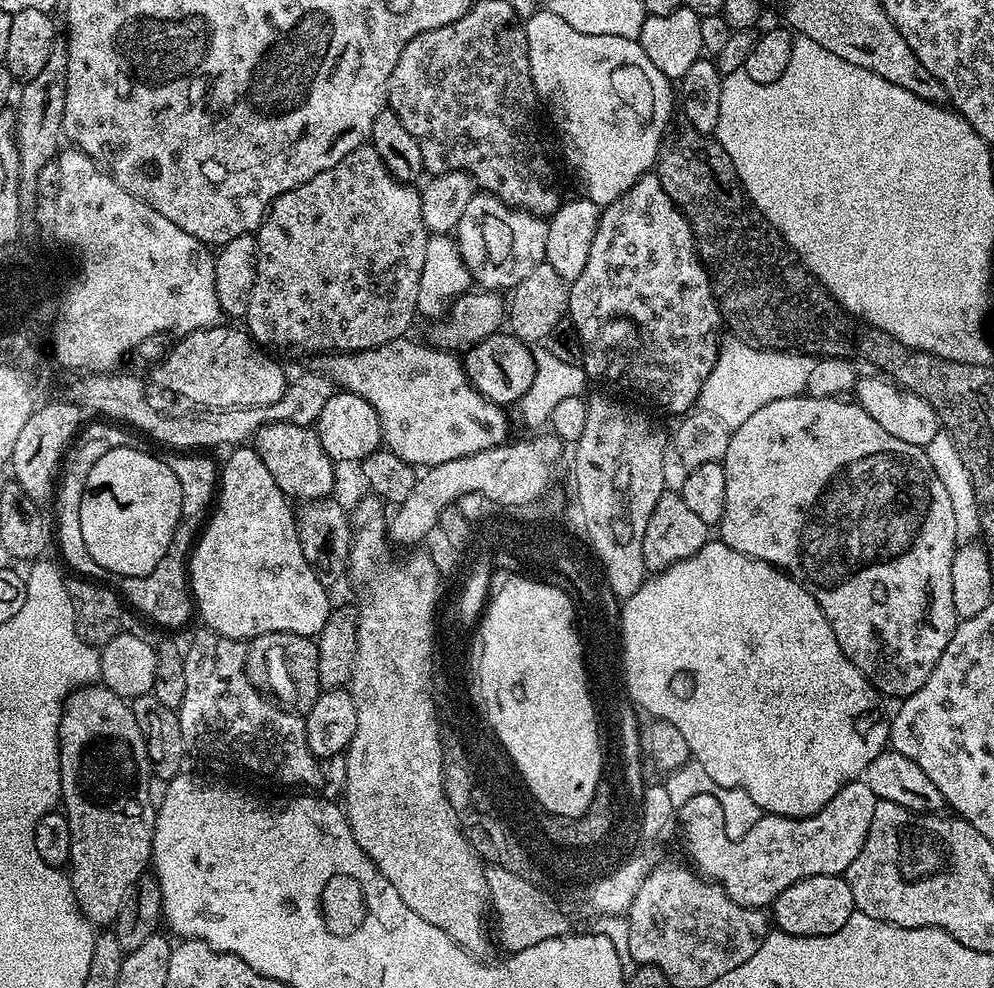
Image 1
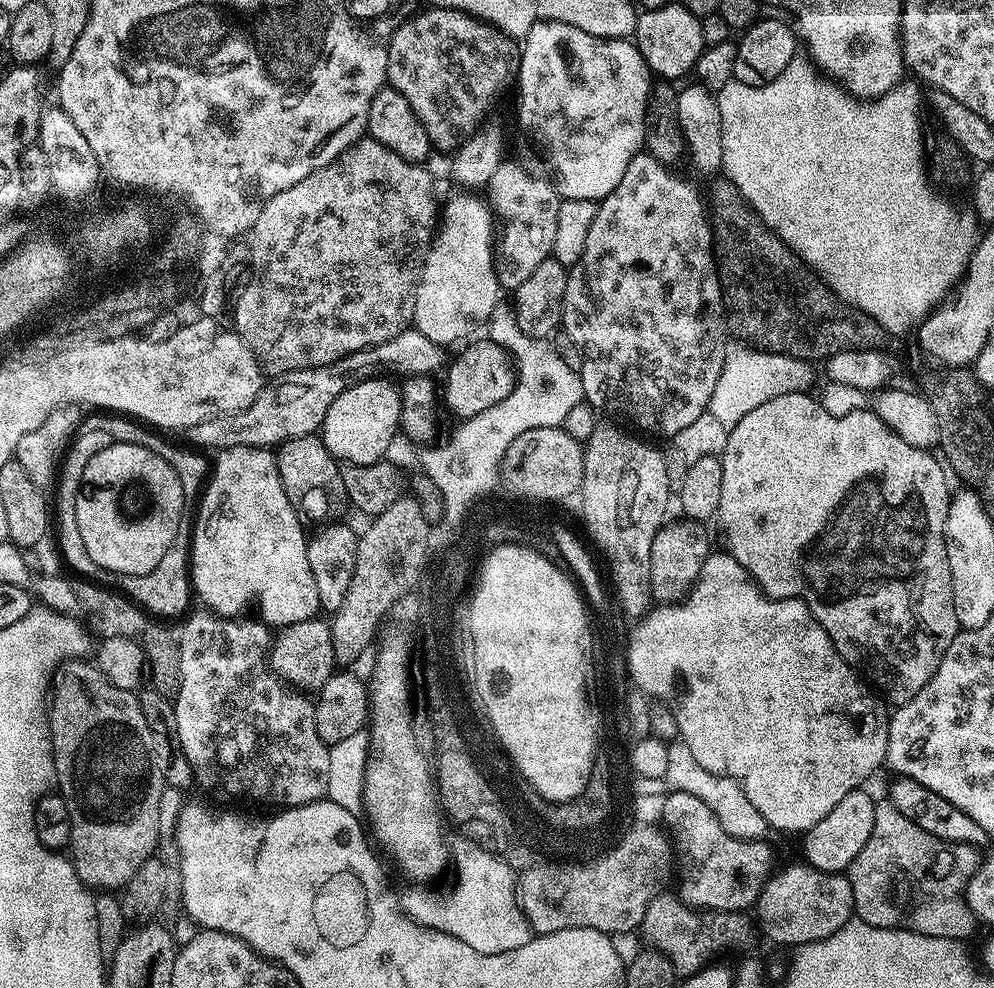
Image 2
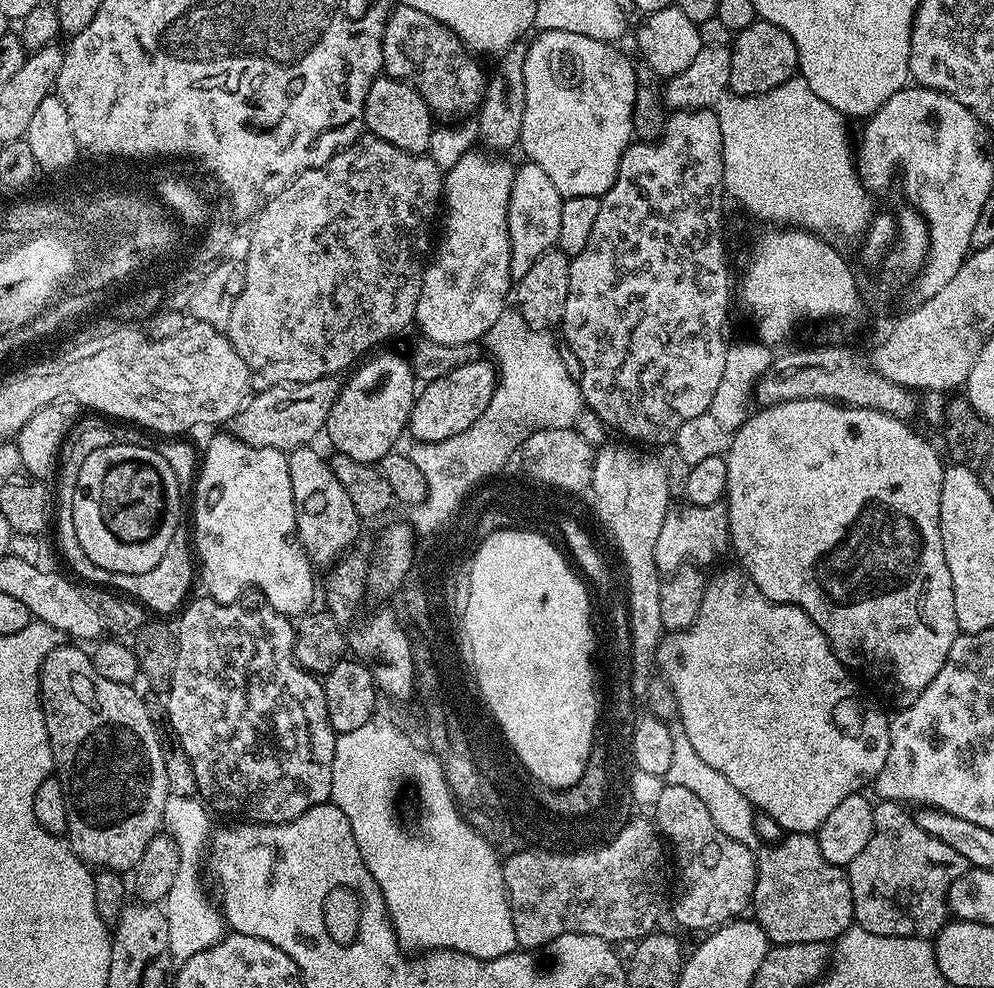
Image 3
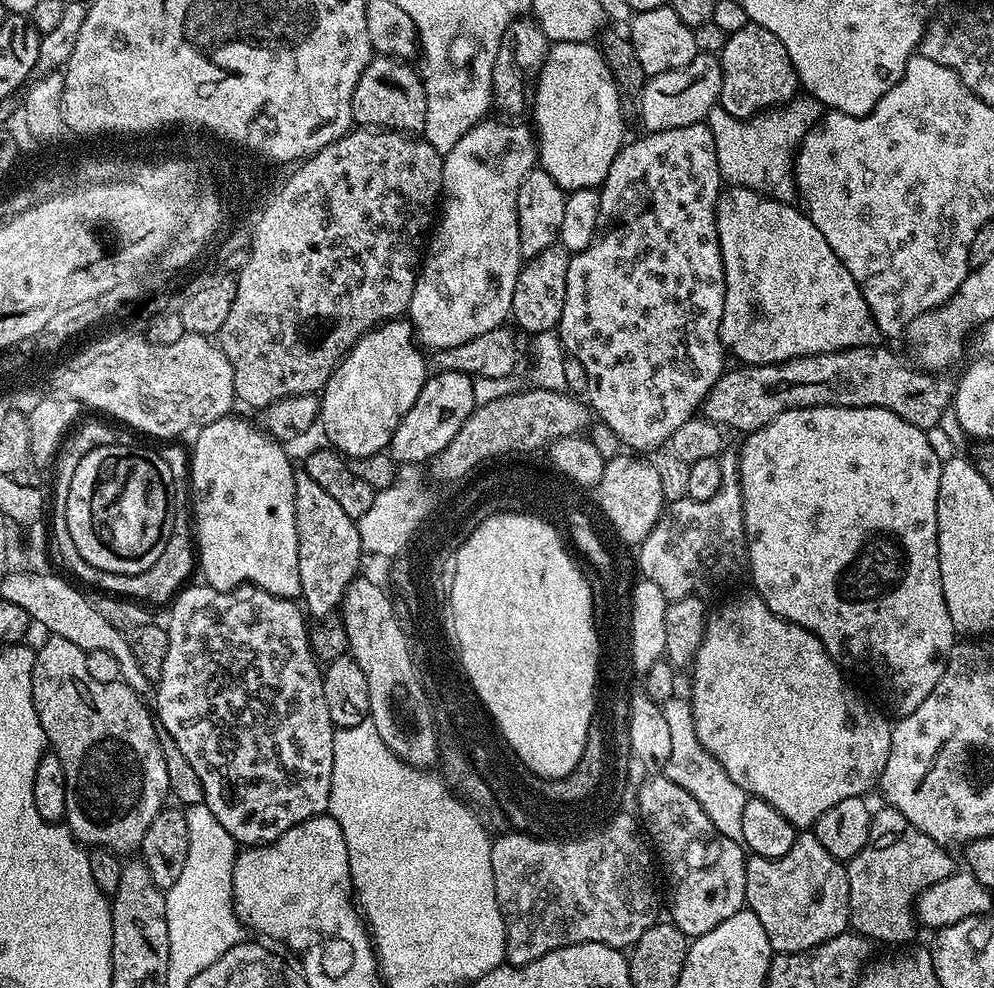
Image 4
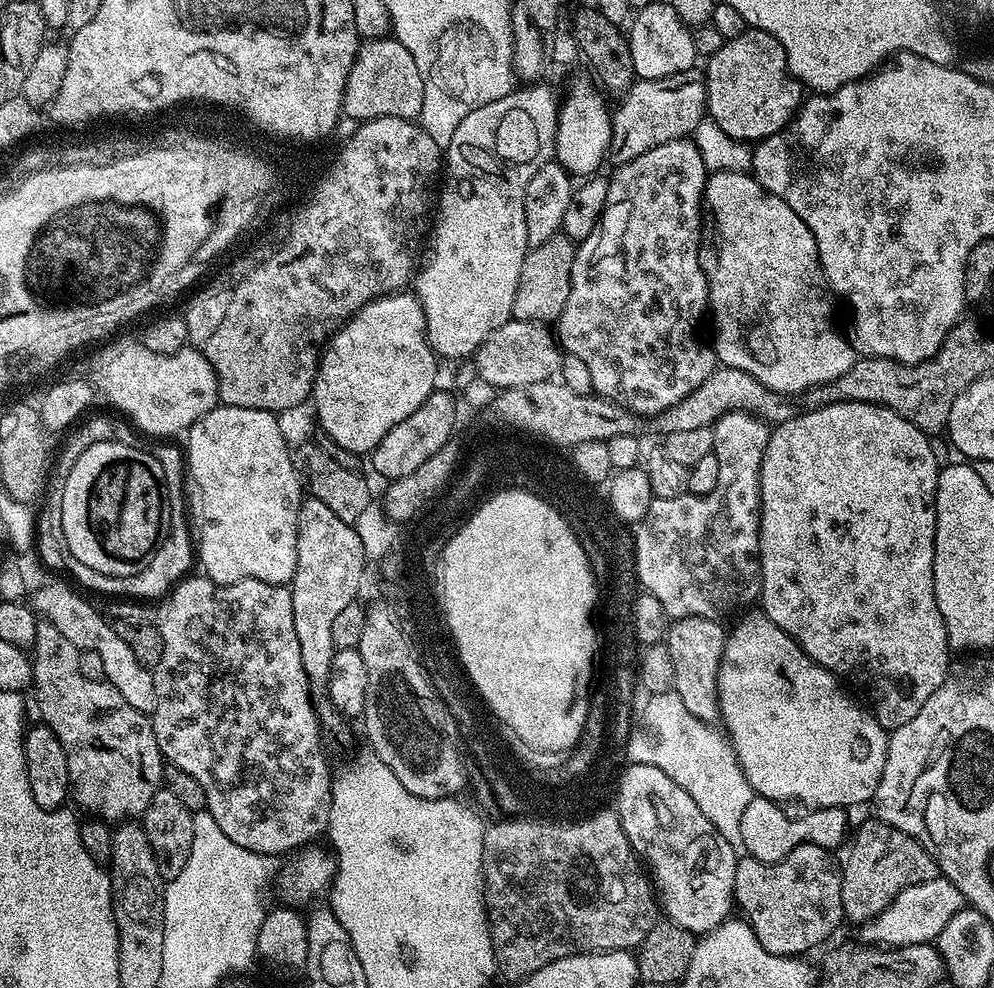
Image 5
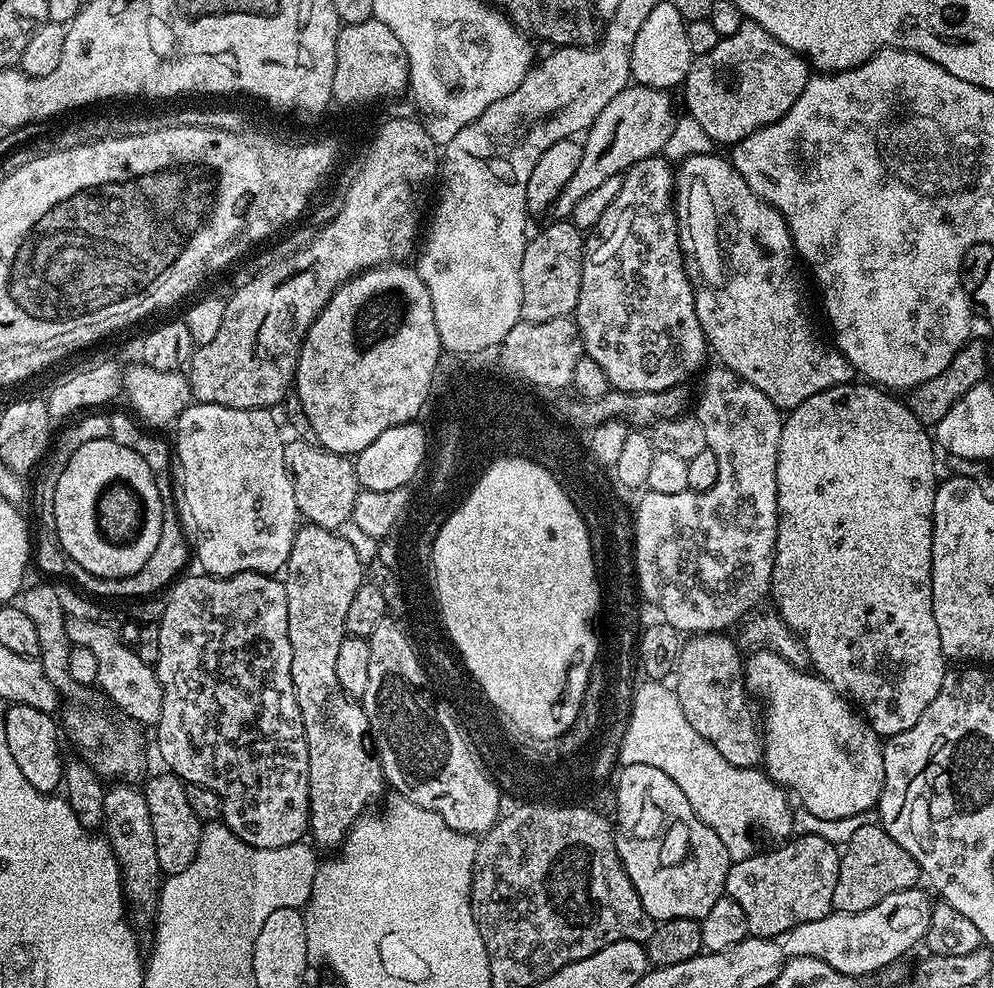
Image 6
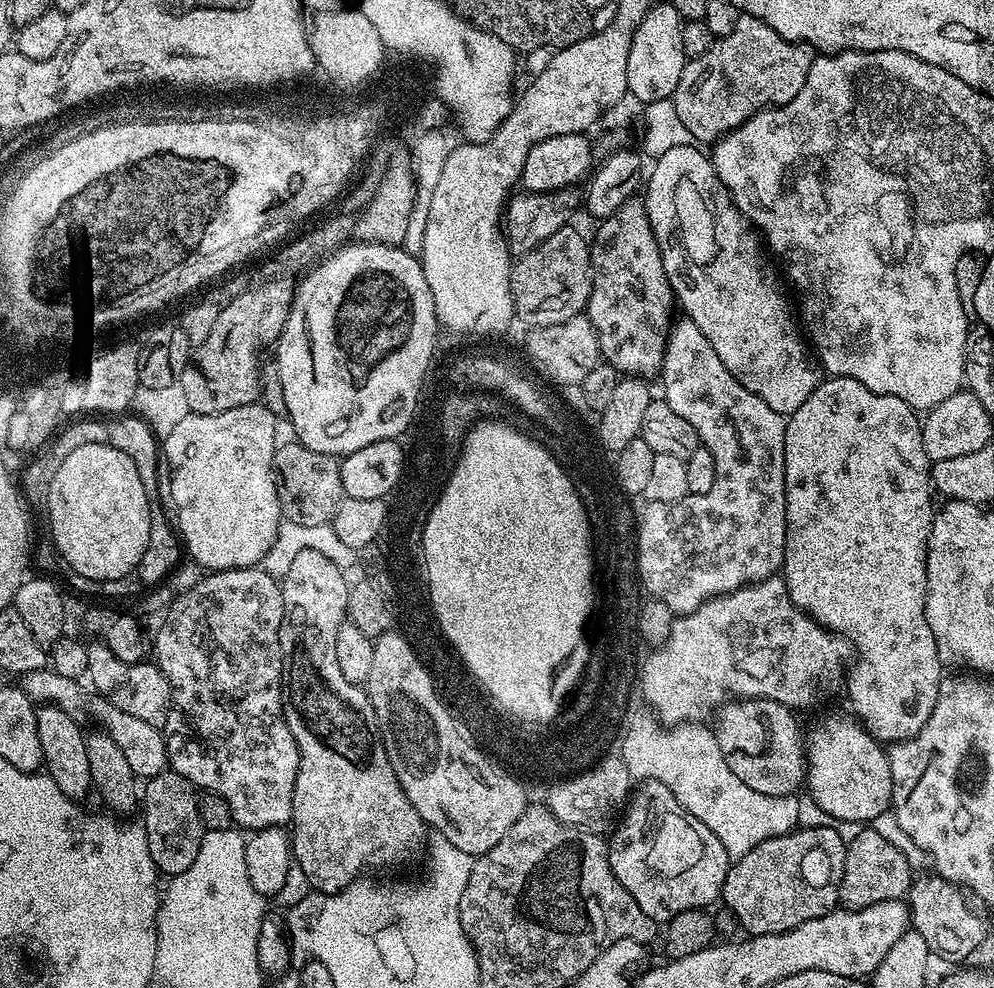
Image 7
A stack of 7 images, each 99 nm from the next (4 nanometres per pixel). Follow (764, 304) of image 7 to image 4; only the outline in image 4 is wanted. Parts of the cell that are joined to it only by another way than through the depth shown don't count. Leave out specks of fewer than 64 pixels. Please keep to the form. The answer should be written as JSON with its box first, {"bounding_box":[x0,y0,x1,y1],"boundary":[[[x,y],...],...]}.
{"bounding_box":[716,186,878,365],"boundary":[[[728,186],[721,191],[720,200],[716,203],[716,229],[718,230],[718,242],[720,243],[720,253],[722,254],[722,266],[724,267],[724,313],[722,314],[722,322],[720,323],[720,342],[724,345],[729,353],[732,352],[737,356],[741,365],[749,364],[784,364],[787,360],[796,360],[799,356],[821,356],[827,352],[841,352],[847,348],[858,348],[864,345],[875,345],[878,338],[878,329],[872,312],[866,306],[866,298],[862,294],[862,290],[858,286],[858,282],[854,282],[854,278],[850,274],[850,270],[846,270],[846,266],[838,258],[838,254],[834,254],[834,250],[830,250],[830,242],[826,242],[826,238],[822,238],[822,230],[818,230],[818,226],[814,226],[814,222],[799,207],[795,208],[795,203],[785,202],[773,198],[771,195],[756,192],[753,188],[742,188],[739,186]]]}

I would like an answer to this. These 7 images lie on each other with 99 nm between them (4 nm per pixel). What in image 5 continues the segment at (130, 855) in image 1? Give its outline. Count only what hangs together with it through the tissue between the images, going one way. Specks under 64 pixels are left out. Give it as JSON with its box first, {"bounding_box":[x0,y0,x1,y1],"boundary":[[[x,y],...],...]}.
{"bounding_box":[30,623,166,822],"boundary":[[[38,623],[38,634],[34,634],[30,659],[36,704],[40,707],[39,719],[50,730],[54,730],[58,742],[62,742],[62,750],[66,750],[66,766],[70,766],[70,796],[73,801],[76,799],[75,807],[85,808],[89,817],[105,822],[132,822],[143,817],[150,800],[164,784],[166,761],[160,755],[151,719],[145,713],[134,710],[134,706],[130,706],[130,702],[126,702],[126,698],[122,698],[112,684],[85,678],[78,670],[80,653],[70,638],[62,635],[58,626]]]}

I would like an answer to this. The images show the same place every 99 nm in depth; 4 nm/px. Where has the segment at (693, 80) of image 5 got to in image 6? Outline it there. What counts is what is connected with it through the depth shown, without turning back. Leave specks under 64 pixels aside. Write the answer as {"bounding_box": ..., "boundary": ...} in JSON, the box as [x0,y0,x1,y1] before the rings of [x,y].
{"bounding_box":[550,83,678,220],"boundary":[[[633,83],[622,89],[606,105],[606,110],[594,118],[582,140],[582,162],[578,162],[574,178],[562,186],[558,198],[552,203],[550,212],[556,220],[568,220],[579,199],[586,198],[586,194],[593,192],[601,182],[627,172],[646,158],[663,153],[672,125],[678,119],[677,113],[672,113],[672,100],[668,96],[671,95],[663,88],[647,88]]]}

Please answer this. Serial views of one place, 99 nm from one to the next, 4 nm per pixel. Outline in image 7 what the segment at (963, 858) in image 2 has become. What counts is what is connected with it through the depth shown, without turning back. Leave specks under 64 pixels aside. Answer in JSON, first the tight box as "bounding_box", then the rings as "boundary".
{"bounding_box":[839,826,914,910],"boundary":[[[864,826],[853,840],[847,841],[844,850],[844,873],[840,883],[839,903],[845,909],[857,910],[887,900],[903,901],[912,889],[914,871],[902,850],[876,834],[871,826]]]}

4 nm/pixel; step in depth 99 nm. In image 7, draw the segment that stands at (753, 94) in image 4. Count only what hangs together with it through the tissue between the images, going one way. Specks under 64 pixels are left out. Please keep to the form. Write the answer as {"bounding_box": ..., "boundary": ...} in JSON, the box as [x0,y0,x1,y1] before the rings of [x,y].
{"bounding_box":[670,14,814,146],"boundary":[[[741,14],[730,34],[713,39],[706,54],[685,63],[682,78],[678,78],[676,92],[670,99],[678,110],[678,118],[682,118],[682,126],[690,130],[693,141],[700,146],[712,146],[724,133],[734,131],[765,108],[790,102],[794,94],[798,94],[798,90],[802,90],[803,84],[806,83],[806,74],[810,74],[813,55],[814,49],[809,44],[782,38],[782,34],[766,26],[766,22]]]}

